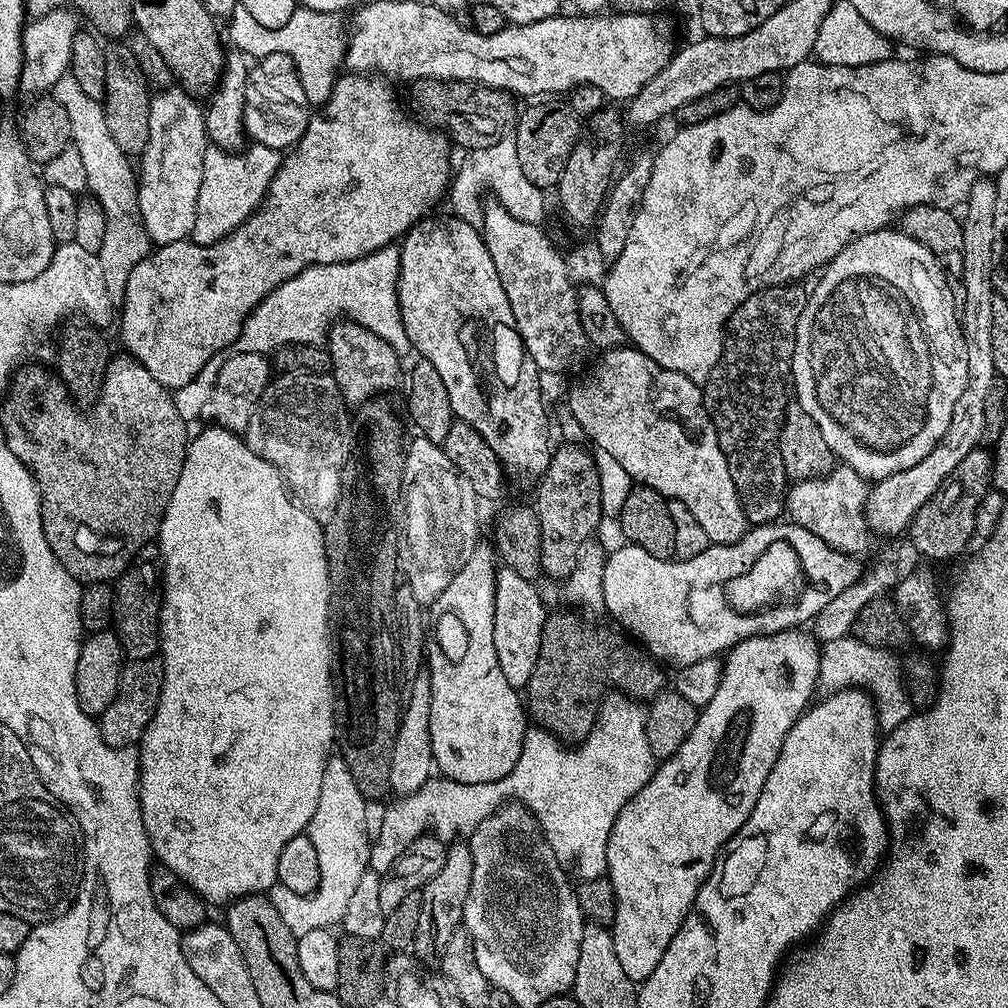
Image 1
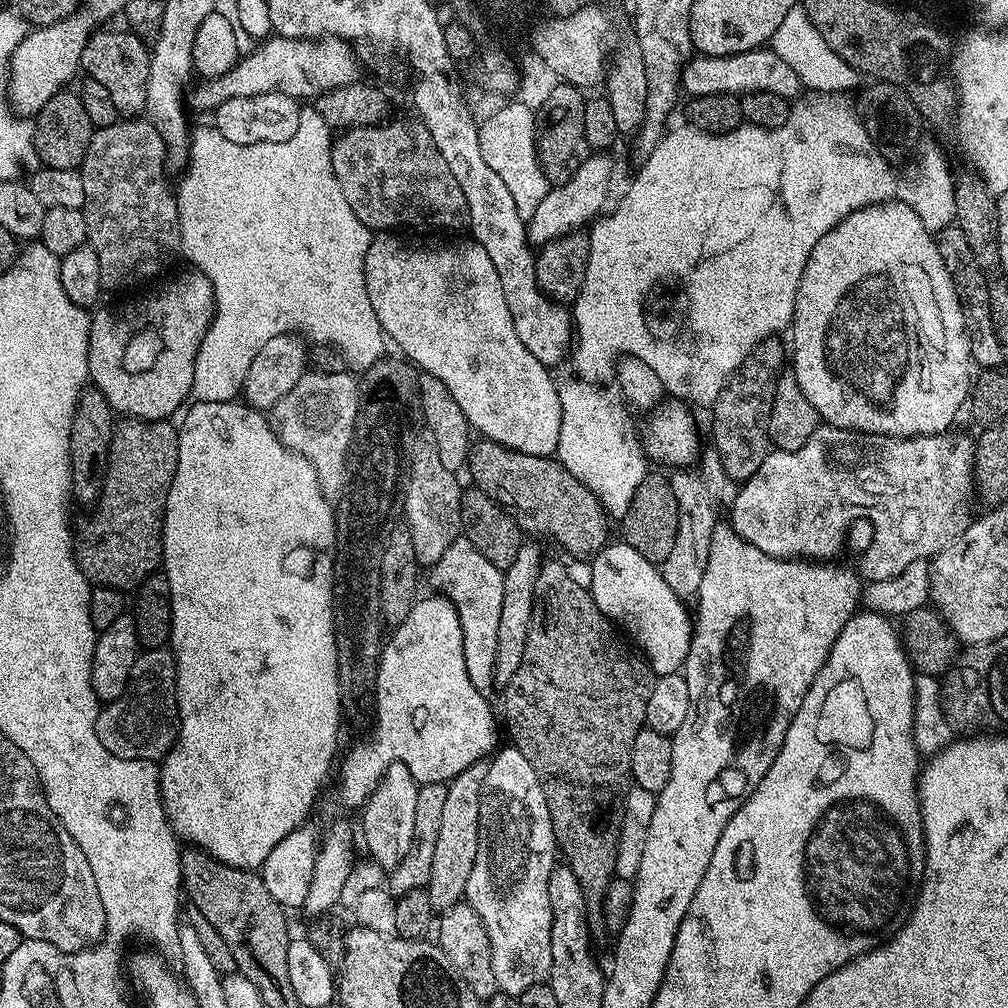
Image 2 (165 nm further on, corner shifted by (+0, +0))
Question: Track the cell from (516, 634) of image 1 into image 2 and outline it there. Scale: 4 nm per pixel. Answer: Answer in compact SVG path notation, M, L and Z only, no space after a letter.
M457 538L456 541L446 550L446 554L442 554L442 558L438 558L438 562L431 565L433 589L439 590L443 595L452 601L452 605L456 608L456 613L460 615L460 629L462 630L462 638L464 639L464 657L466 658L466 670L470 674L470 678L477 686L487 685L492 679L492 671L494 670L494 662L496 661L496 651L498 650L498 622L502 619L502 598L504 597L504 572L489 562L467 538Z

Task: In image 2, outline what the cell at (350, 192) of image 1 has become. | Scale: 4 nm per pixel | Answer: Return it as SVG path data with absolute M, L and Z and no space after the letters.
M188 270L185 276L174 277L169 284L145 296L136 296L117 308L100 306L91 313L88 326L88 378L95 391L104 396L113 413L120 415L121 412L121 417L134 420L168 420L185 407L184 399L187 401L192 395L196 355L206 338L206 330L212 325L215 307L212 283L201 272Z

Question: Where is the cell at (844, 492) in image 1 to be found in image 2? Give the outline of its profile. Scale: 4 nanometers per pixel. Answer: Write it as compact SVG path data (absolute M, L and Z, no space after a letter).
M821 423L820 427L814 430L814 434L810 434L810 442L806 442L806 446L793 452L769 451L766 462L762 462L762 466L758 466L756 473L737 487L740 489L737 490L736 497L732 500L732 517L730 517L732 529L746 542L750 542L758 550L762 550L762 554L777 556L779 560L807 558L812 562L828 562L833 559L831 556L839 554L840 547L845 547L848 527L858 519L869 520L874 526L874 538L870 542L870 546L863 549L861 556L864 557L860 560L858 572L868 582L889 580L892 576L902 574L902 570L906 570L906 566L910 566L910 562L931 561L932 557L937 556L942 550L946 550L946 546L950 546L950 542L954 542L954 538L961 536L974 519L974 511L972 512L972 500L974 504L972 463L976 457L974 440L971 435L969 437L952 435L897 438L895 436L879 436L869 432L854 432L845 428L836 428L832 424Z

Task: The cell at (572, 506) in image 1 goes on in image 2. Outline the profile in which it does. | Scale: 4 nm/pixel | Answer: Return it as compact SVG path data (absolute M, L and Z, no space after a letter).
M528 540L521 543L518 558L504 572L504 597L502 598L502 619L498 622L498 650L492 671L491 683L497 684L500 690L507 688L510 678L514 678L514 670L522 666L522 654L526 650L526 637L535 604L537 576L544 563L542 550L537 541Z

